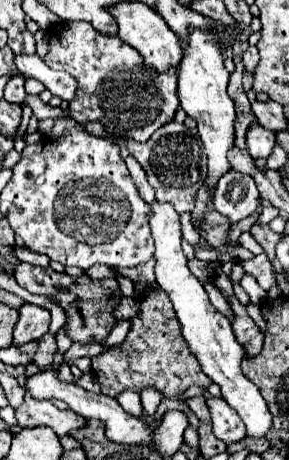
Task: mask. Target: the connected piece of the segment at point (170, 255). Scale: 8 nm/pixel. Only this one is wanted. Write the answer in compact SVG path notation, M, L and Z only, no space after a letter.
M150 203L152 207L152 219L150 219L150 227L152 227L152 237L156 243L156 251L154 251L154 259L156 259L156 283L162 291L166 291L166 295L170 297L174 311L178 315L178 321L182 325L182 335L190 347L190 351L196 355L196 359L200 361L204 373L222 389L222 397L226 399L226 403L236 409L236 413L240 415L240 419L246 425L246 437L266 437L268 431L272 429L272 415L268 411L266 401L262 399L258 387L248 381L240 369L240 361L246 355L244 349L238 345L230 321L218 313L210 299L208 293L204 291L204 287L200 285L200 281L192 275L192 271L188 269L188 259L180 247L182 241L182 231L180 231L180 221L178 221L178 213L174 211L174 207L170 203Z

